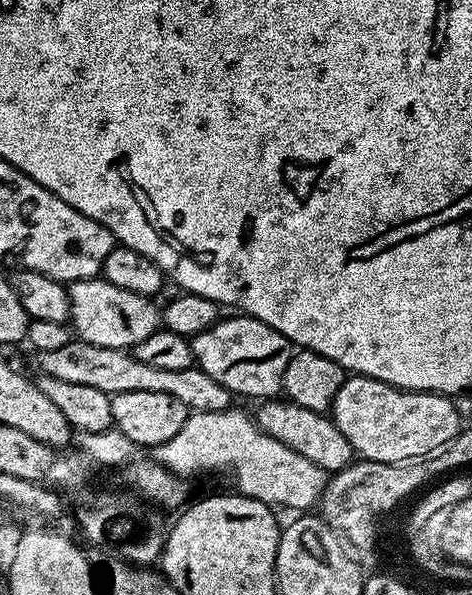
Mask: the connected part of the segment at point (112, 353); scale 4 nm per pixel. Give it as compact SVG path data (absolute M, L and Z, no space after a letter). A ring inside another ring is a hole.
M72 341L61 345L61 349L49 349L38 352L39 371L49 377L57 377L57 381L69 381L72 385L93 385L93 389L101 389L106 395L117 393L169 393L169 397L177 397L177 401L184 403L191 411L204 411L205 413L217 413L228 410L232 406L233 396L221 381L213 381L209 373L192 365L189 369L157 369L145 361L141 361L130 350L105 349L105 345L89 345L82 341Z

